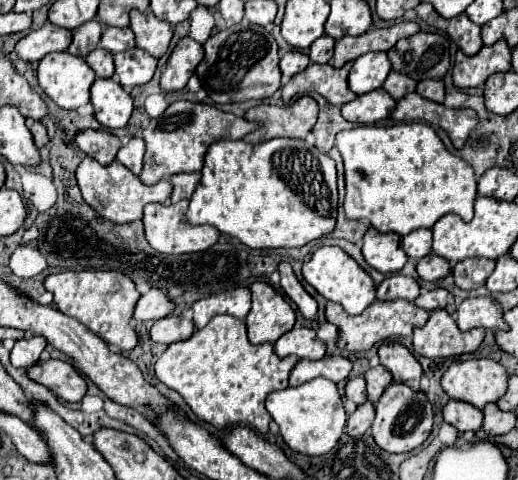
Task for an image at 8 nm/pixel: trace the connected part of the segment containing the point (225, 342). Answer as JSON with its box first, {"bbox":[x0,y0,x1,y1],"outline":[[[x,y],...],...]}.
{"bbox":[154,315,298,435],"outline":[[[216,315],[204,329],[194,331],[190,339],[168,345],[158,357],[154,371],[166,387],[184,397],[198,419],[216,429],[248,425],[264,435],[272,419],[264,407],[264,399],[268,393],[288,387],[288,377],[296,361],[298,357],[280,359],[270,343],[252,345],[246,335],[244,319]]]}

